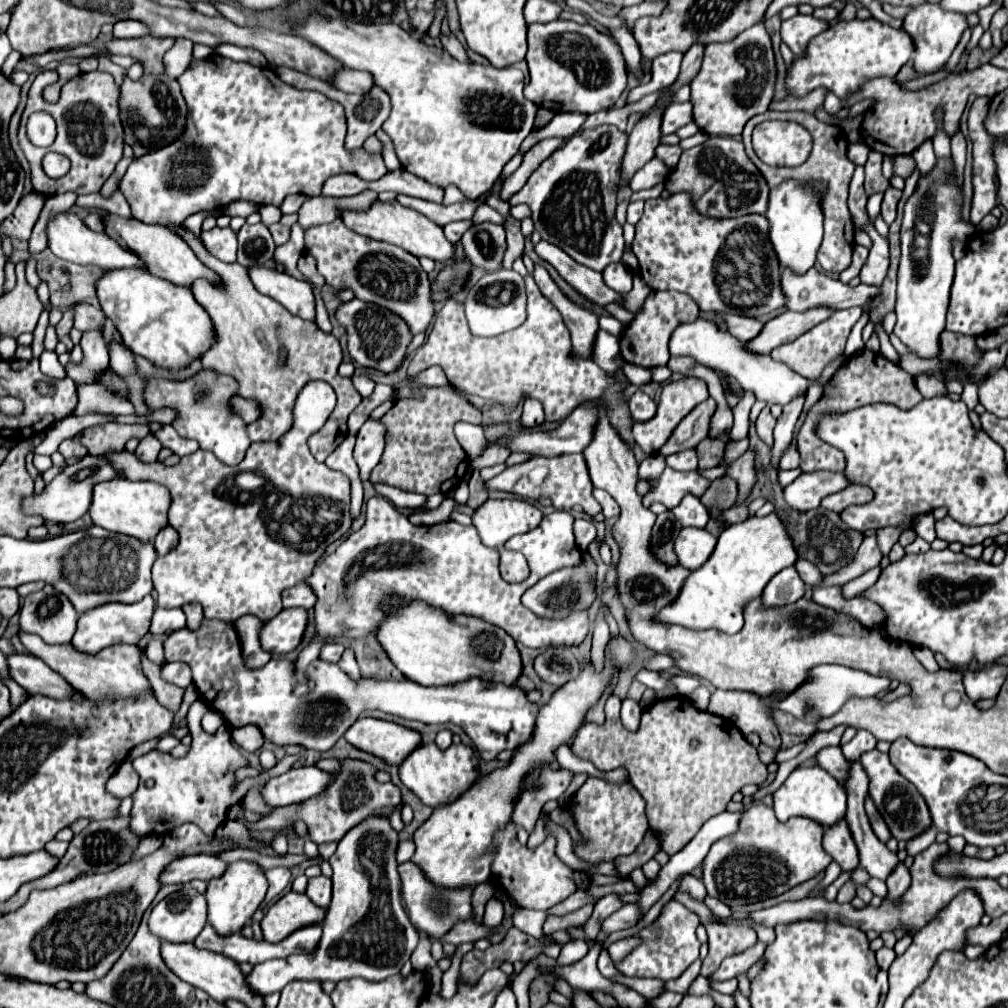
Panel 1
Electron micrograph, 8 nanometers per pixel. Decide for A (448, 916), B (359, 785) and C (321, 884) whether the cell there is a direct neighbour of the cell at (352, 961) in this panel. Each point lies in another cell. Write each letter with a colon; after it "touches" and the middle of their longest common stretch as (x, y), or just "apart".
A: touches (403, 902)
B: touches (353, 827)
C: touches (331, 894)

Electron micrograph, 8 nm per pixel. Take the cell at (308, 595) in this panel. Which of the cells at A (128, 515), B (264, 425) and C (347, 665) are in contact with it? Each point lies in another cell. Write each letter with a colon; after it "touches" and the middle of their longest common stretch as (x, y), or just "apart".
A: apart
B: apart
C: apart

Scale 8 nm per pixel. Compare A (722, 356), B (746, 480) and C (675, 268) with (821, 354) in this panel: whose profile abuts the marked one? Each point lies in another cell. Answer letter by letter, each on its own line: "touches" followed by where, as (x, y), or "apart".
A: touches (791, 369)
B: apart
C: apart

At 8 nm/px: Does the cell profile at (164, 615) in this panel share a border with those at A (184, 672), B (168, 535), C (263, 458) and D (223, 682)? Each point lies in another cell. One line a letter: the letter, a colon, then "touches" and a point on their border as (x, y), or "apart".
A: apart
B: apart
C: touches (169, 608)
D: touches (176, 629)

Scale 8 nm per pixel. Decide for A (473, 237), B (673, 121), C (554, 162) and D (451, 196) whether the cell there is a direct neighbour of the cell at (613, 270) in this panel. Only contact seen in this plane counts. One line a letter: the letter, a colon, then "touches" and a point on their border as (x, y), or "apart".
A: apart
B: apart
C: touches (610, 263)
D: apart

